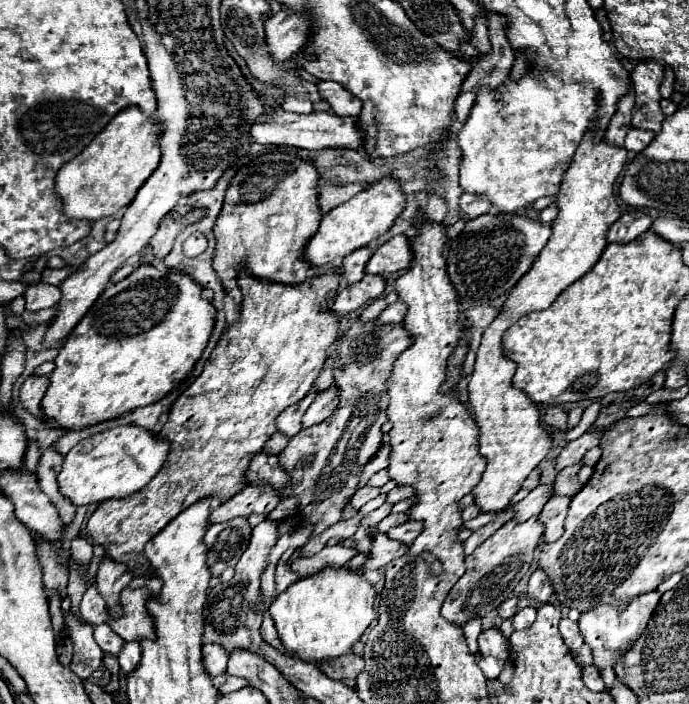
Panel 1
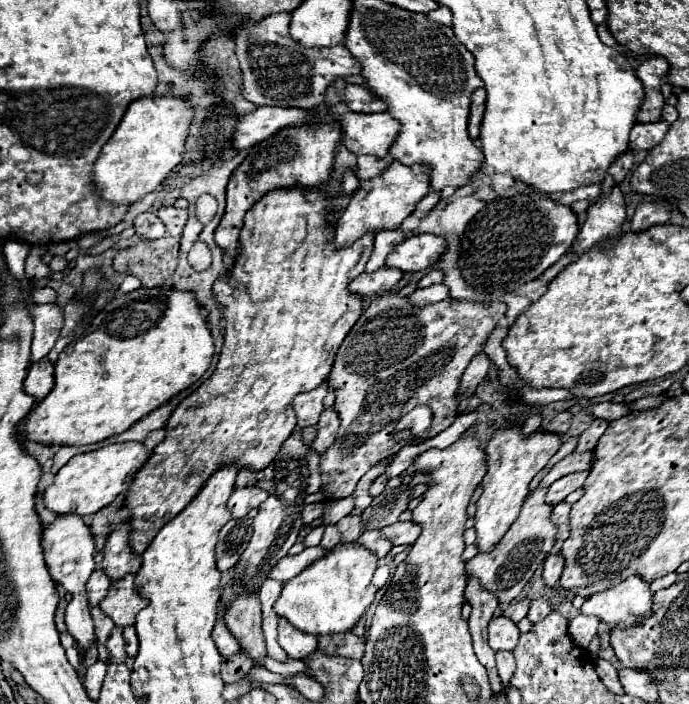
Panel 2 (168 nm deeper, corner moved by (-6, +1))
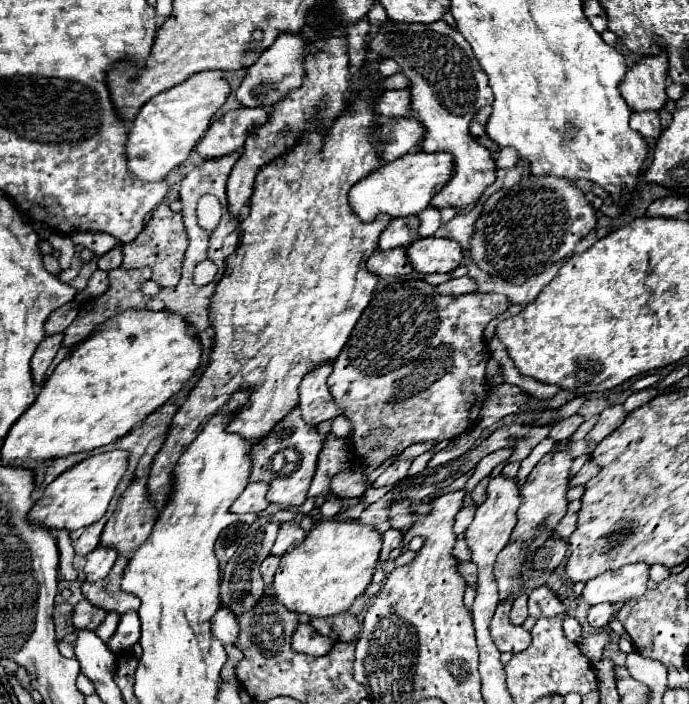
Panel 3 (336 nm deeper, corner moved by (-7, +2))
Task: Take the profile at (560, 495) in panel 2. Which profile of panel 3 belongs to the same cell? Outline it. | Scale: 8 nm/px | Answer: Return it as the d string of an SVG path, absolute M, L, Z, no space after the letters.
M588 459L584 465L582 465L582 469L580 469L580 473L574 477L574 479L570 479L570 487L574 487L574 485L580 485L580 483L586 483L586 481L590 481L592 477L596 477L598 475L598 471L600 471L600 467L592 461L592 459Z

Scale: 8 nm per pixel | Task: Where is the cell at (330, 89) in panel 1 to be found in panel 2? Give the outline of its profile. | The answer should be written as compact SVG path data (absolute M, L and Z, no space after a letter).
M359 84L345 86L345 100L351 112L385 112L383 102L375 100L375 96L371 96L371 92L367 92L367 88L361 88Z

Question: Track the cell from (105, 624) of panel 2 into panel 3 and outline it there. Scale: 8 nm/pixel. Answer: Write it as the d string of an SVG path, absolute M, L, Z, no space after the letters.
M82 599L76 607L74 607L74 629L96 629L106 617L106 611L102 607L96 607L92 603L88 603L86 599Z

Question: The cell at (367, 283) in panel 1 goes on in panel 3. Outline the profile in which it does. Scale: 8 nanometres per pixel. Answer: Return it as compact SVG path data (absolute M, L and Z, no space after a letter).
M396 247L392 251L376 249L368 263L368 271L376 273L378 277L392 277L392 275L408 275L412 273L412 263L406 257L406 247Z

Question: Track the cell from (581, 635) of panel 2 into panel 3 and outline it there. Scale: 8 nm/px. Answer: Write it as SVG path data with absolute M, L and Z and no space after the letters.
M598 603L598 605L592 605L588 609L586 621L594 627L594 629L606 629L606 625L610 623L614 615L614 605L612 603Z

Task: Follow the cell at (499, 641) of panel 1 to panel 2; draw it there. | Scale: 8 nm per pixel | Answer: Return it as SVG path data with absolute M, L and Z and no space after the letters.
M493 618L489 622L489 646L499 652L499 650L513 650L519 640L519 628L515 622L509 618Z

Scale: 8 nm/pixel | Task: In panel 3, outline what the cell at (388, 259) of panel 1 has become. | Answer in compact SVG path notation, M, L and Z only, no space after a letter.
M442 237L418 239L408 247L408 259L414 265L414 271L422 275L450 273L462 263L462 245Z

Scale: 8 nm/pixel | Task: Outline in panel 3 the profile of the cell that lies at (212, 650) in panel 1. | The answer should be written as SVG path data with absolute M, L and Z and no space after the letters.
M220 607L216 611L216 615L212 617L212 635L216 639L220 639L222 643L234 643L236 637L238 637L238 621L236 621L236 615L228 609L228 607Z

